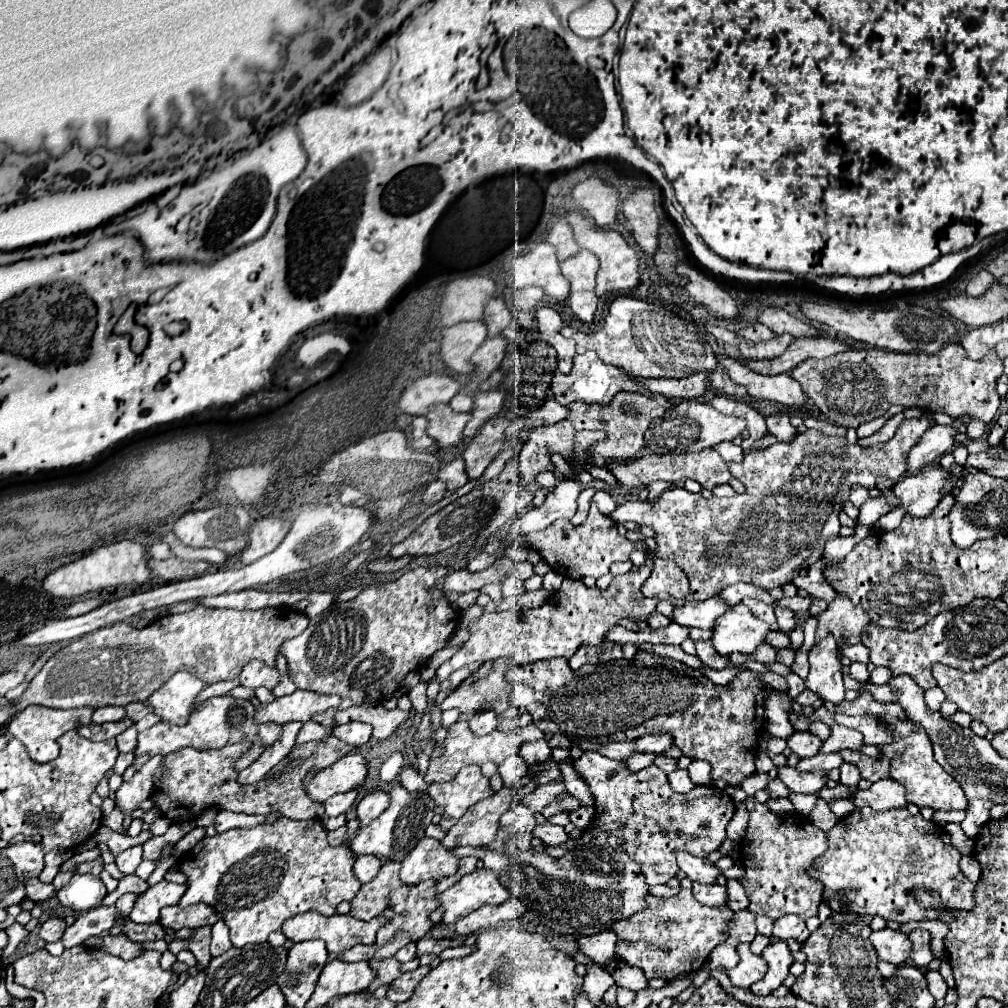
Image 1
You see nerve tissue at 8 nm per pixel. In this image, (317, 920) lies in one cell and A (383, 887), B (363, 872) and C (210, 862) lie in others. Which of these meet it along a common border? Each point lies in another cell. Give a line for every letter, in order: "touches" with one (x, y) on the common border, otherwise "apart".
A: touches (363, 920)
B: apart
C: touches (304, 912)

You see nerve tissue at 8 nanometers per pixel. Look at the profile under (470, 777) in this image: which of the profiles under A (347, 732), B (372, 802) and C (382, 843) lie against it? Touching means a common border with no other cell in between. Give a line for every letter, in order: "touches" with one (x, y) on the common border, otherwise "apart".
A: apart
B: apart
C: touches (431, 798)

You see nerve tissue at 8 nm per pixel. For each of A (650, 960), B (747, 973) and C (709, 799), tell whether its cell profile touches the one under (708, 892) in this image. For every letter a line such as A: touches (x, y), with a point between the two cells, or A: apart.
A: touches (704, 904)
B: apart
C: apart

